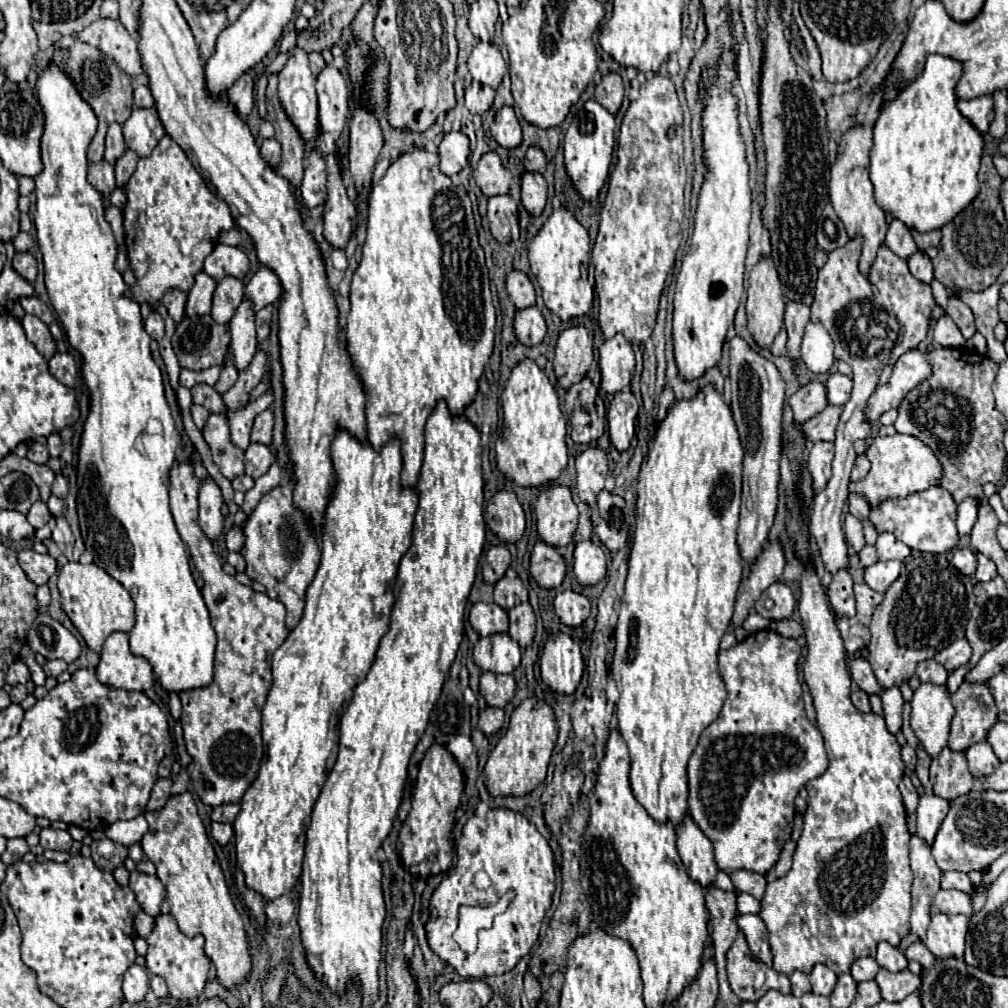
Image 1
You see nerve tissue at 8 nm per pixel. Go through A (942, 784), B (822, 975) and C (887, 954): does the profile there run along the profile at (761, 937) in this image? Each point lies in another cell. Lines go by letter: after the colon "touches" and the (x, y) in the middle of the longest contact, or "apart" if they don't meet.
A: apart
B: apart
C: apart

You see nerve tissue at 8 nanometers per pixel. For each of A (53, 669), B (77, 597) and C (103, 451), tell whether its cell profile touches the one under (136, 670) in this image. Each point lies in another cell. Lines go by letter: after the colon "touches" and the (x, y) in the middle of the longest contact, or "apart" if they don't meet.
A: apart
B: touches (109, 635)
C: touches (143, 657)

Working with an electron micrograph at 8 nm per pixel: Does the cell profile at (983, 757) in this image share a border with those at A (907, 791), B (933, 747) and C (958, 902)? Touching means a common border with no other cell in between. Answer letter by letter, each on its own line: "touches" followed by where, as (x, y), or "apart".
A: apart
B: apart
C: apart

